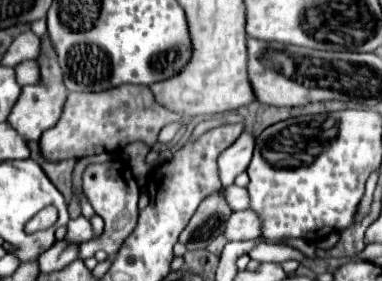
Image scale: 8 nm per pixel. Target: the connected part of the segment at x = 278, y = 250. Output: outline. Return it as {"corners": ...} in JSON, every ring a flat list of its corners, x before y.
{"corners":[[262,242,258,244,258,248,254,248,248,254,252,260,258,262,286,262,286,260,304,260,304,254,298,252,292,246,284,246,284,244,274,244,274,242]]}

